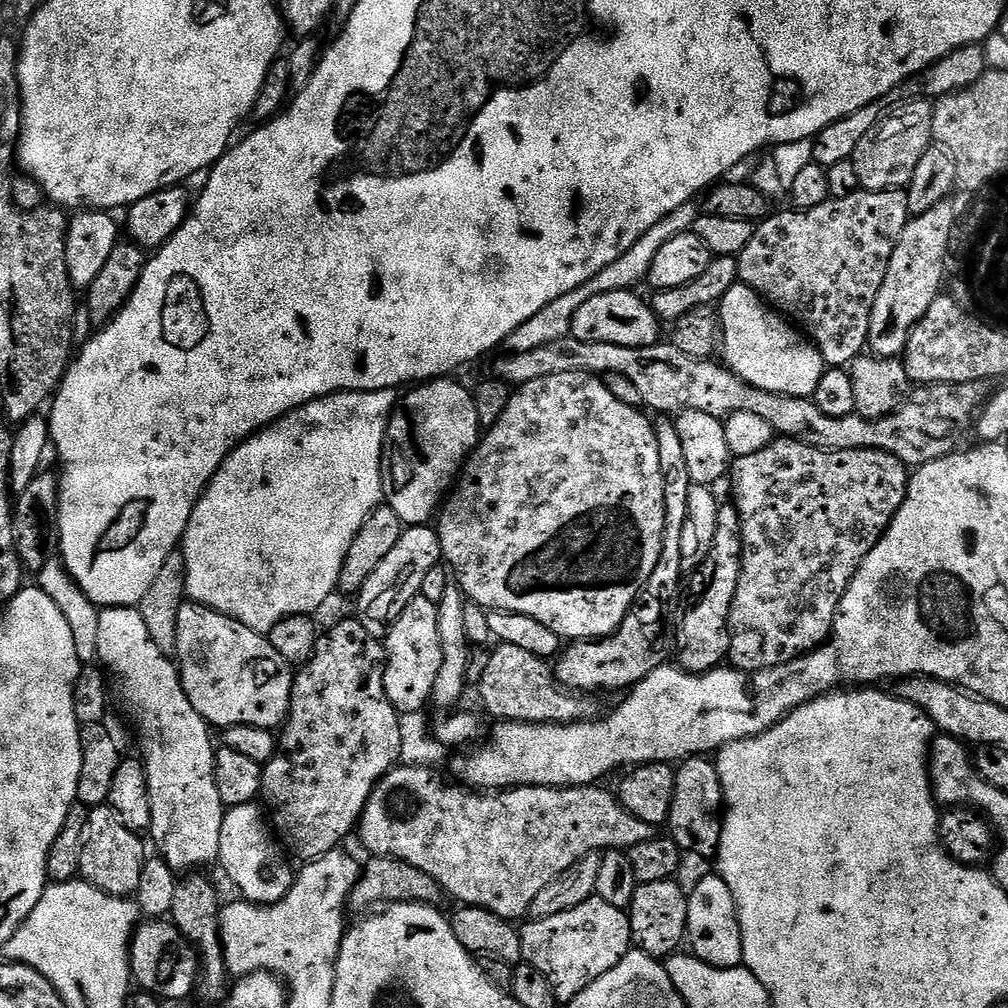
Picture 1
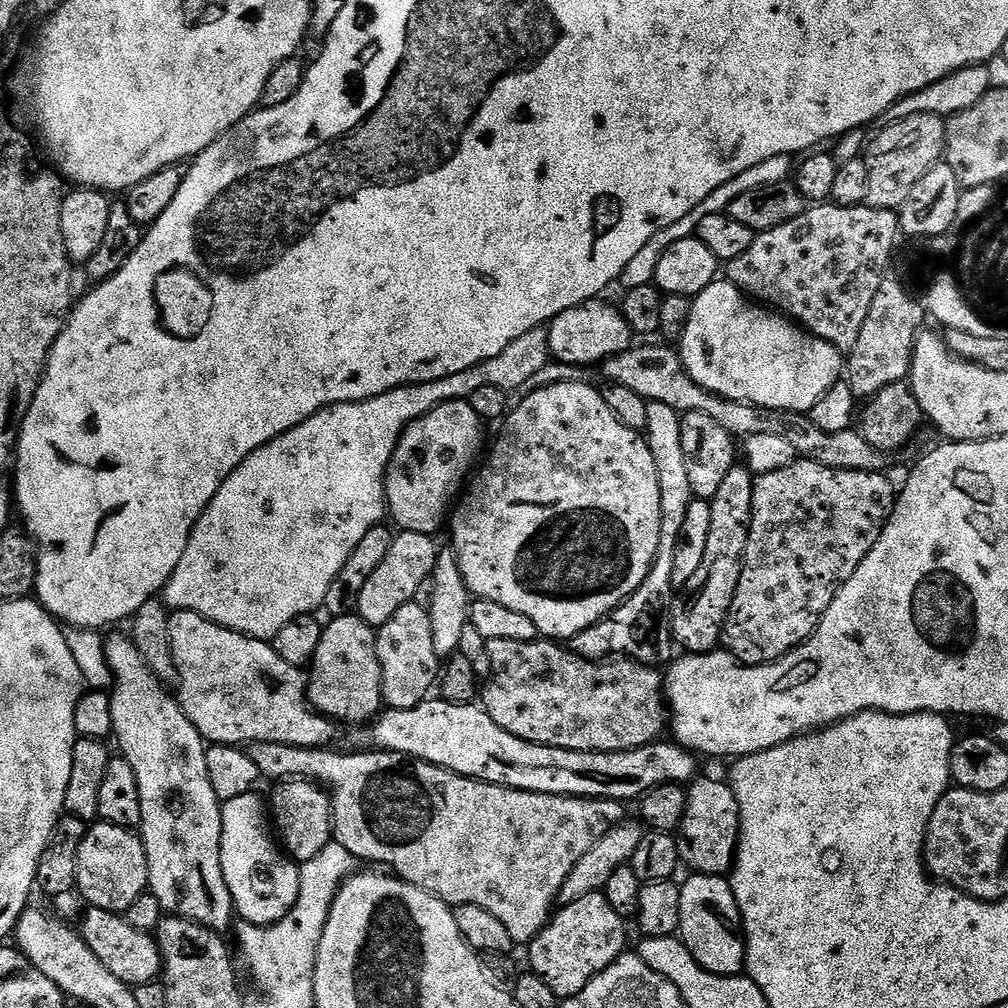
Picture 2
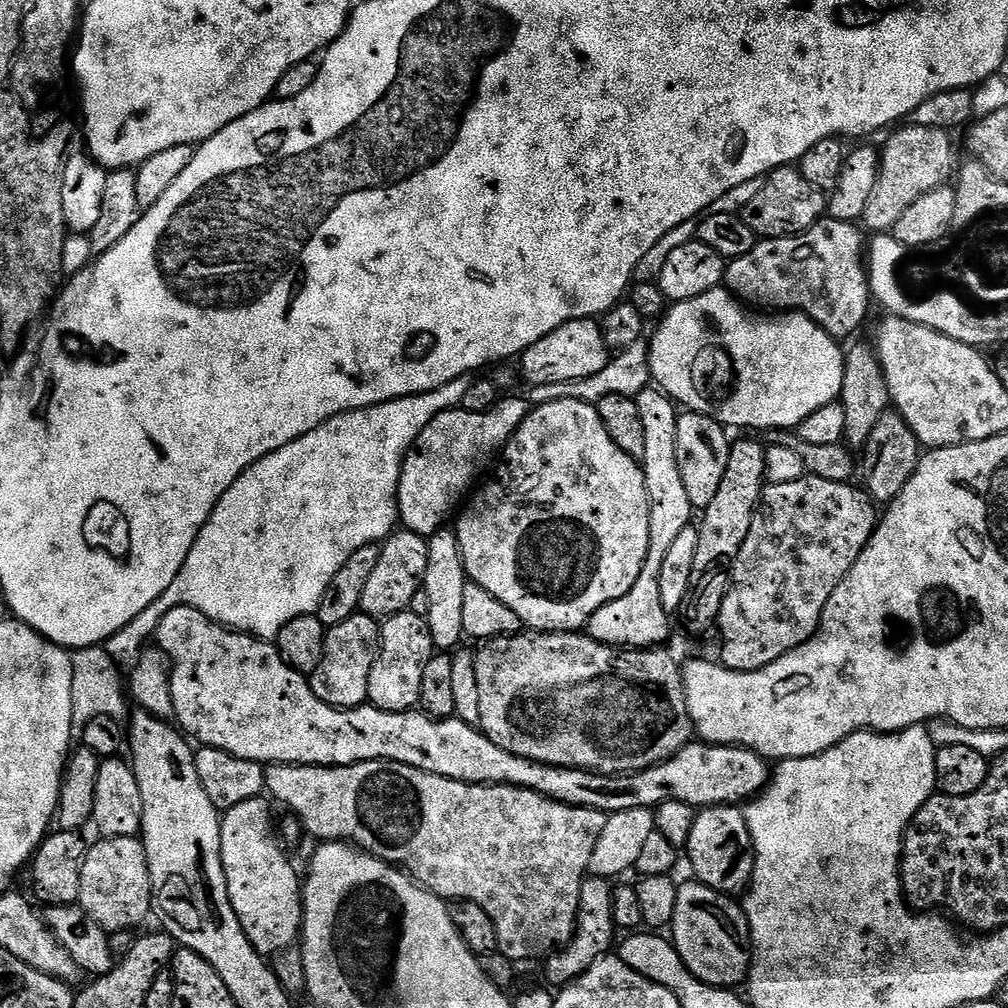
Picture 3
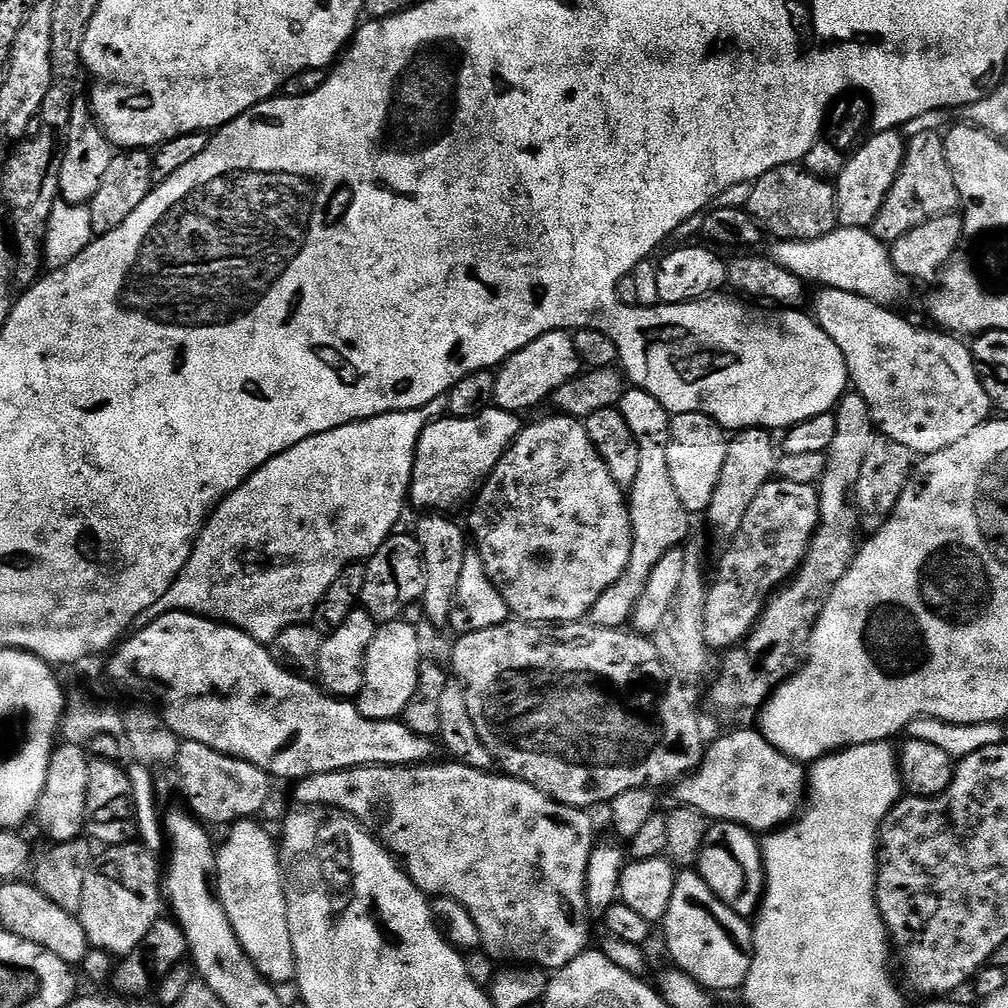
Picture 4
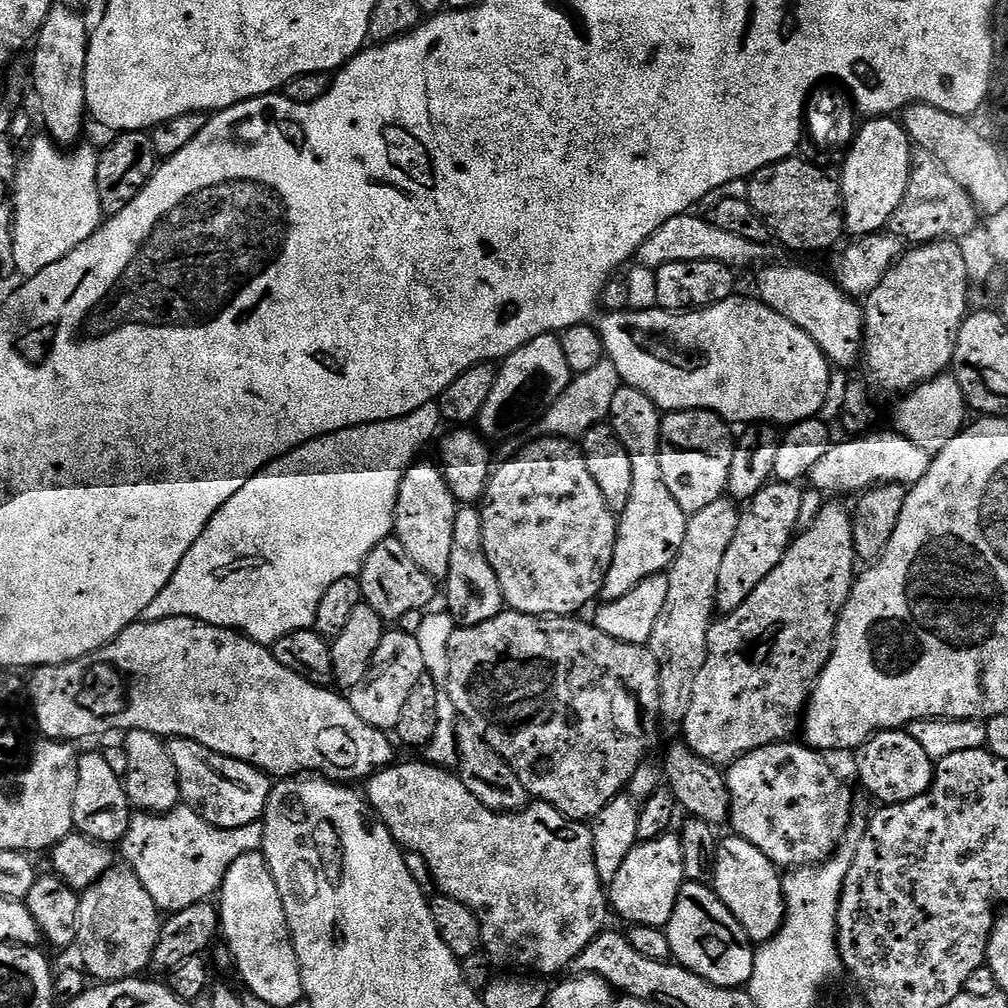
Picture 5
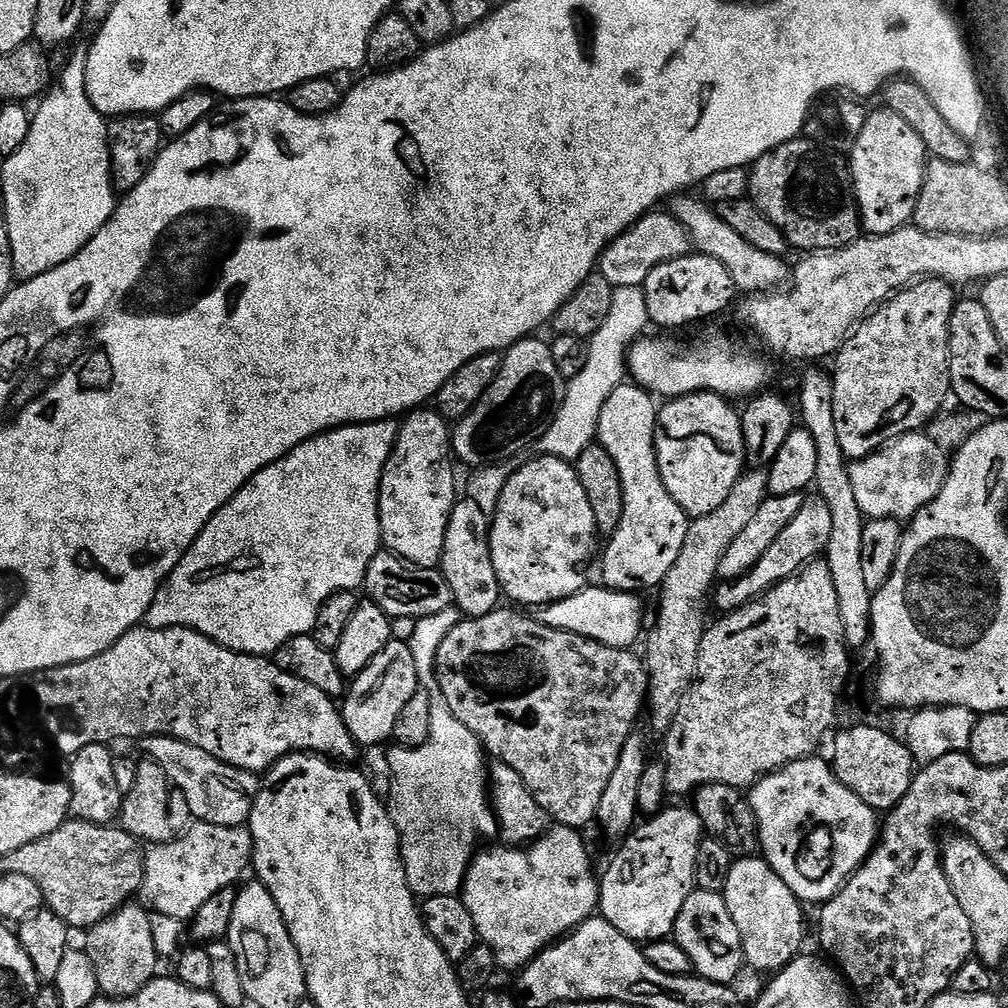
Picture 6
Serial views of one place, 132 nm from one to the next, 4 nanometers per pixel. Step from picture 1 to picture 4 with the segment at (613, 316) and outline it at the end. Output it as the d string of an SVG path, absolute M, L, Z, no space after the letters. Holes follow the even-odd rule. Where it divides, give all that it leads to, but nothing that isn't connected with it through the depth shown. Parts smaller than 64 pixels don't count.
M568 332L542 334L522 350L518 350L495 369L495 407L524 414L527 408L536 408L543 400L547 401L558 389L582 372L582 361L576 349L575 339Z

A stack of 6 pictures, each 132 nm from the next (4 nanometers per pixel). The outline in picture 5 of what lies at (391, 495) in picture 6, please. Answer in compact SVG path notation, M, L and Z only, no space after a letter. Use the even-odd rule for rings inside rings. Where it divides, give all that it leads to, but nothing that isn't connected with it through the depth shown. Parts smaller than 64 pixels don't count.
M417 462L405 472L398 490L394 538L406 546L406 554L422 566L437 582L447 581L450 574L450 554L454 550L454 518L458 502L448 485L448 479L435 463Z

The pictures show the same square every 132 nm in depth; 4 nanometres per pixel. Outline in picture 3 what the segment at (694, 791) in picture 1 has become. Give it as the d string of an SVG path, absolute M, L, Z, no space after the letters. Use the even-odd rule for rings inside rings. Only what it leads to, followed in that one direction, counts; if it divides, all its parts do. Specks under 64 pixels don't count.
M715 804L701 808L694 818L694 827L690 830L688 864L699 883L733 898L749 891L756 865L754 846L750 830L746 826L743 807L734 804Z

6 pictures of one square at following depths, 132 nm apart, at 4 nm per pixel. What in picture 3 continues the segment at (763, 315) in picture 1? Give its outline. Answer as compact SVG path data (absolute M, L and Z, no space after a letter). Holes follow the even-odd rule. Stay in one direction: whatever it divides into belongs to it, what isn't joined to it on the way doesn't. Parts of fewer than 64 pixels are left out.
M727 290L707 292L698 298L690 298L689 300L673 303L666 312L668 328L660 328L653 336L650 336L649 370L651 372L651 379L658 385L660 391L665 392L670 399L676 401L681 409L706 414L729 429L764 428L763 430L794 430L800 425L802 418L810 418L810 414L814 414L814 410L822 410L822 406L833 403L839 397L842 390L846 352L829 332L819 328L809 316L805 316L802 312L780 310L775 314L764 315L768 316L759 316L756 310L745 306Z

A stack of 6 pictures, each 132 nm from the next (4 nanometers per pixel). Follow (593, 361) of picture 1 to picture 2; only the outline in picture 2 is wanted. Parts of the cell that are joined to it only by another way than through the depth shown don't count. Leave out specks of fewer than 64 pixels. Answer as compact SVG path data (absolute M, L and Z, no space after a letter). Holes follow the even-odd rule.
M633 346L627 352L611 356L602 365L605 376L603 379L610 384L627 386L643 400L662 402L681 414L686 412L710 414L710 418L714 418L714 422L718 422L718 426L722 426L722 430L726 430L734 438L767 432L782 433L786 442L794 446L797 457L813 460L822 466L830 466L838 470L862 470L863 472L884 472L887 469L889 453L870 446L863 432L847 428L838 434L826 434L826 430L818 430L818 426L814 426L814 422L808 419L807 415L785 412L780 419L775 412L761 410L737 400L724 400L712 392L707 392L702 386L698 386L698 382L694 382L688 371L684 369L684 363L680 361L679 355L671 347L663 347Z

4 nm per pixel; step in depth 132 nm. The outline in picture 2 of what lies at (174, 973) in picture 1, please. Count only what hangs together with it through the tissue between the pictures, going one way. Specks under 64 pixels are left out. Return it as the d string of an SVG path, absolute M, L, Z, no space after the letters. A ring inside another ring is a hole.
M93 907L87 911L84 921L78 924L78 931L86 946L94 950L98 962L102 962L102 966L106 966L114 978L122 978L122 982L135 986L156 980L161 975L164 959L160 956L160 947L156 945L153 933L135 929L119 912L107 912Z

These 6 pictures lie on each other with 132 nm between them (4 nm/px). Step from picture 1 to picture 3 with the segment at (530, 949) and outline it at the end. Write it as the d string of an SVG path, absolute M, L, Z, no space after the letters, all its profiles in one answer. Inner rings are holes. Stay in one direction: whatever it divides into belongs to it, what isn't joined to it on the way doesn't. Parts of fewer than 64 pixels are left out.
M585 879L580 891L580 909L576 915L576 929L572 940L559 952L553 952L551 956L547 957L546 963L543 965L543 967L545 966L544 972L548 975L549 982L547 981L547 983L549 985L563 986L572 983L582 974L586 974L586 970L590 970L590 966L594 966L594 962L598 962L603 956L609 955L613 951L618 929L612 913L612 889L613 885L607 880Z

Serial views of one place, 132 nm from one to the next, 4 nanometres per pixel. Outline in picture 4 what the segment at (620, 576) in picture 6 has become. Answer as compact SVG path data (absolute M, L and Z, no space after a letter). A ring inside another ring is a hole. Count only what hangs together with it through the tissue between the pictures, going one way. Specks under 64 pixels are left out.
M633 387L625 391L618 407L622 418L626 418L630 430L634 430L639 439L641 458L638 478L634 478L634 486L630 489L629 510L632 518L630 562L622 578L618 578L618 582L614 582L614 586L607 588L598 598L598 602L594 602L590 613L591 623L603 628L624 628L631 621L638 606L638 598L642 598L646 582L650 582L650 574L654 574L654 566L658 566L658 562L662 562L663 556L670 554L670 550L681 547L689 539L690 514L686 506L682 506L682 498L678 498L678 490L674 490L674 481L670 479L669 412L662 406L662 402L658 402L658 398L654 398L654 394L646 394L646 390Z

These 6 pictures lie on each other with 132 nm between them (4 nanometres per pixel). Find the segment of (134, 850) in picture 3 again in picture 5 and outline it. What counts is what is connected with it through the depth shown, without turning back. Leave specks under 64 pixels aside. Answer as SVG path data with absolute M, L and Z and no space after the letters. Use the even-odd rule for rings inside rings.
M113 866L98 882L83 889L78 906L78 938L75 947L80 948L80 960L84 972L93 981L111 982L114 980L130 980L141 975L140 972L152 963L152 955L156 944L160 941L162 912L156 907L154 899L147 893L132 868Z

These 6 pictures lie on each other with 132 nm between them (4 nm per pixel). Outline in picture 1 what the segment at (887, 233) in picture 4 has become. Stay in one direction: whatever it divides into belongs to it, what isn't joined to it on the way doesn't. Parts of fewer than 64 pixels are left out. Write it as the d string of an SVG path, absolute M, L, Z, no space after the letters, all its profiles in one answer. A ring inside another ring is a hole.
M928 98L904 100L889 107L877 124L866 130L862 142L852 155L854 170L858 170L858 182L865 192L895 192L907 189L910 178L914 178L914 166L918 166L922 154L933 143L932 105Z

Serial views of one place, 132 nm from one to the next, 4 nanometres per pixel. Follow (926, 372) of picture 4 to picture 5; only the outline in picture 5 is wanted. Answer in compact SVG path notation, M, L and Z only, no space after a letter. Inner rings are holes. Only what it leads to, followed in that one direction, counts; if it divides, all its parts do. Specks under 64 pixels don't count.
M769 263L755 273L755 295L773 308L782 318L790 318L794 326L806 330L823 350L833 365L848 368L861 359L864 351L864 310L853 297L843 292L835 279L823 276L812 268L799 268L796 264ZM950 374L935 376L933 380L927 380L913 388L903 397L904 400L896 408L892 420L901 436L904 436L914 446L922 446L930 454L938 453L950 438L954 438L959 432L964 431L966 421L970 416L970 409L964 401L962 390L958 382ZM965 419L965 420L964 420Z

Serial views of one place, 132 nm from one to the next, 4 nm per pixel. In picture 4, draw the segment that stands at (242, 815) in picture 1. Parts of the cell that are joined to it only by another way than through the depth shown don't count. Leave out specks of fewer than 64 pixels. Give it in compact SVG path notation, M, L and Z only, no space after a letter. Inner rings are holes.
M252 818L236 821L227 832L228 837L225 838L224 845L219 845L216 854L216 895L226 910L226 918L230 918L230 926L234 926L234 934L238 934L242 950L246 950L254 967L273 985L291 985L296 979L296 955L290 932L288 893L278 844L266 834L263 823Z

